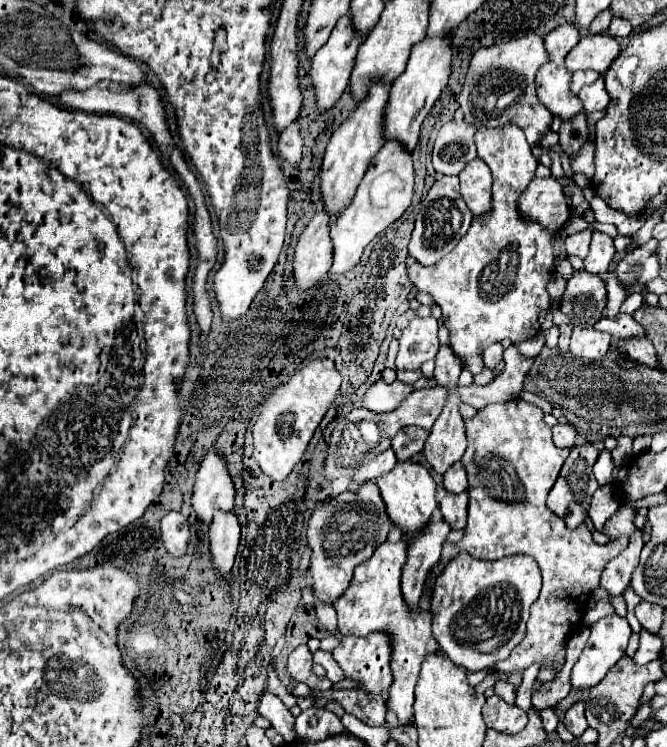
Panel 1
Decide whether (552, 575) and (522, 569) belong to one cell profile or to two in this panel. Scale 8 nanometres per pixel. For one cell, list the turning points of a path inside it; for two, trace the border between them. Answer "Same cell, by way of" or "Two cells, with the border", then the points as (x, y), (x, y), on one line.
Two cells, with the border (470, 555), (480, 560), (497, 560), (518, 554), (530, 555), (535, 559), (541, 572), (542, 589), (537, 601), (531, 605), (530, 617), (526, 626)

